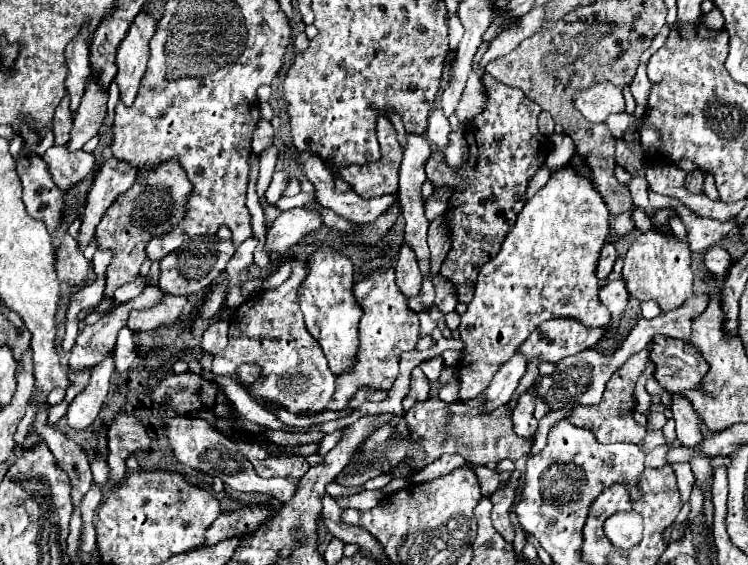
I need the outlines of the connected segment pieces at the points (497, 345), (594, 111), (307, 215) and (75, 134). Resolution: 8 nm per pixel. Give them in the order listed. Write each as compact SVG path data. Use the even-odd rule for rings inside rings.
M566 165L550 175L548 183L528 199L520 211L514 227L506 235L500 251L492 257L478 275L474 299L468 303L466 311L460 315L460 339L464 343L462 351L462 371L458 367L458 397L462 401L478 397L492 381L496 371L516 353L520 343L546 319L568 317L576 319L586 327L604 327L610 321L608 309L598 299L598 279L596 265L600 251L608 239L608 209L594 189L590 177L580 175L574 167Z
M608 81L592 83L588 89L578 89L574 95L574 107L592 123L604 123L608 115L624 111L622 87Z
M290 209L278 215L274 219L272 227L268 229L268 241L266 241L266 251L276 251L284 253L286 249L294 247L298 239L302 239L306 233L320 229L322 219L318 211L314 209Z
M96 77L90 79L90 83L86 85L82 103L78 107L78 115L74 119L74 127L70 129L70 139L68 139L68 151L76 151L80 149L86 141L90 141L104 115L106 115L106 101L108 101L108 91L104 91Z

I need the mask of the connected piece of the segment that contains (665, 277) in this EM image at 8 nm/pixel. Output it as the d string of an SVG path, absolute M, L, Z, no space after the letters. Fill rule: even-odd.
M648 231L640 235L626 253L622 273L624 273L628 293L638 301L654 299L660 305L662 313L668 313L680 307L686 299L694 295L694 289L692 289L694 273L690 269L690 249L688 249L688 243L678 241L674 235L666 237L656 231Z

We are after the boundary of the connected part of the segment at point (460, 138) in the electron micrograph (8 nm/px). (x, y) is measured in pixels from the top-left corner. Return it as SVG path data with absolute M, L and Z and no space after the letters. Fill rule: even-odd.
M460 129L450 131L448 147L444 149L446 163L450 163L450 167L460 167L466 161L466 155L468 155L468 145L466 145L464 133Z

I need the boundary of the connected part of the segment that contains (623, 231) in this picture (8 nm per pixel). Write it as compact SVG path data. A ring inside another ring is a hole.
M626 211L622 215L610 215L610 229L616 239L622 239L634 231L634 221L632 221L632 211Z

